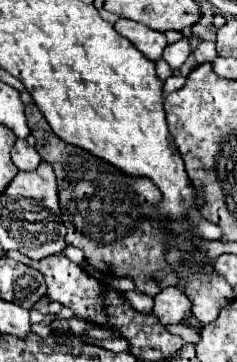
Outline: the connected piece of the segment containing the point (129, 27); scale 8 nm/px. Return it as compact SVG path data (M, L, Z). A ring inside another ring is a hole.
M120 18L116 24L114 24L114 30L128 38L148 60L156 62L164 48L166 48L166 36L162 32L154 32L150 30L148 26L142 26L140 22L134 22L134 20L124 20Z

